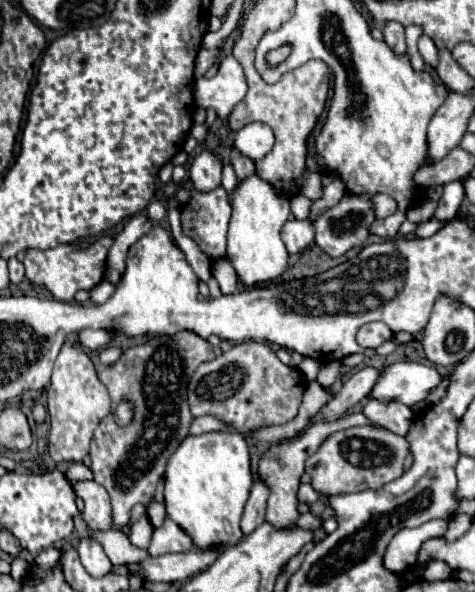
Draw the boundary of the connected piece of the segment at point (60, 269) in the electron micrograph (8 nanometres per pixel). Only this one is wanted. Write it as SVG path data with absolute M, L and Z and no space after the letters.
M103 236L97 239L87 250L79 250L71 244L61 244L51 250L27 250L25 252L25 276L33 284L43 284L55 300L71 302L77 290L91 290L103 280L105 274L105 260L113 243L113 238Z

